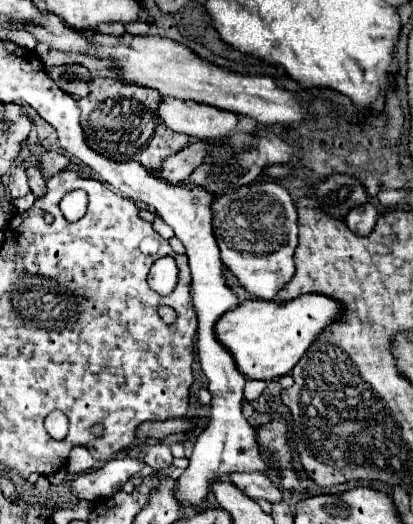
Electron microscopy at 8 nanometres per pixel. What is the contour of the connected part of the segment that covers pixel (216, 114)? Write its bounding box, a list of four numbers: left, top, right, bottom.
[158,97,238,139]

